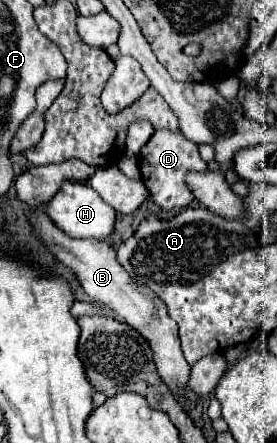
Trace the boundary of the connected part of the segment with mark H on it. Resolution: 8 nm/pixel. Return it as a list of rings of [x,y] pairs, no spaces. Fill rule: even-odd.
[[[66,181],[58,189],[58,193],[52,197],[52,201],[46,207],[50,219],[58,223],[62,231],[74,237],[94,237],[94,239],[106,239],[114,227],[114,209],[102,201],[102,197],[86,183],[74,183]]]

